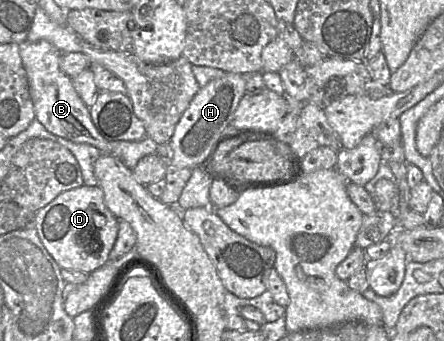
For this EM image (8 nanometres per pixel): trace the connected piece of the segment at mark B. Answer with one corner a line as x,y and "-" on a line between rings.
28,40
20,44
20,56
25,68
36,119
52,134
75,143
85,143
99,149
103,154
112,155
110,142
95,127
89,107
74,88
72,78
59,65
60,51
50,42

